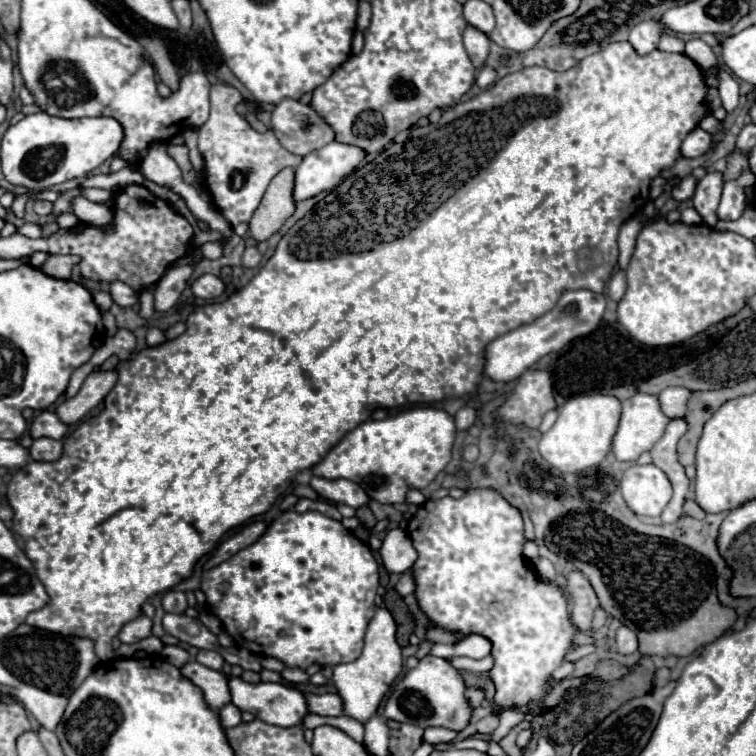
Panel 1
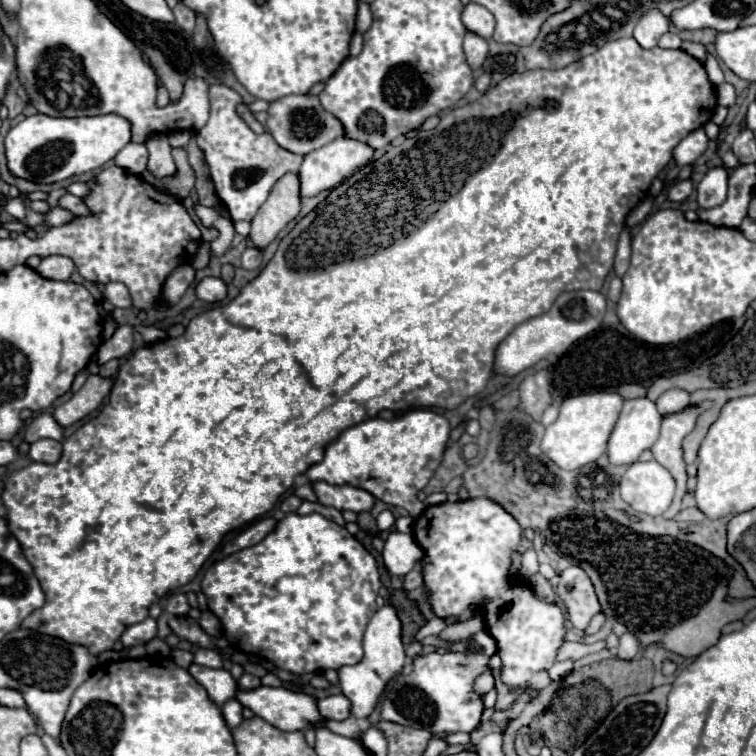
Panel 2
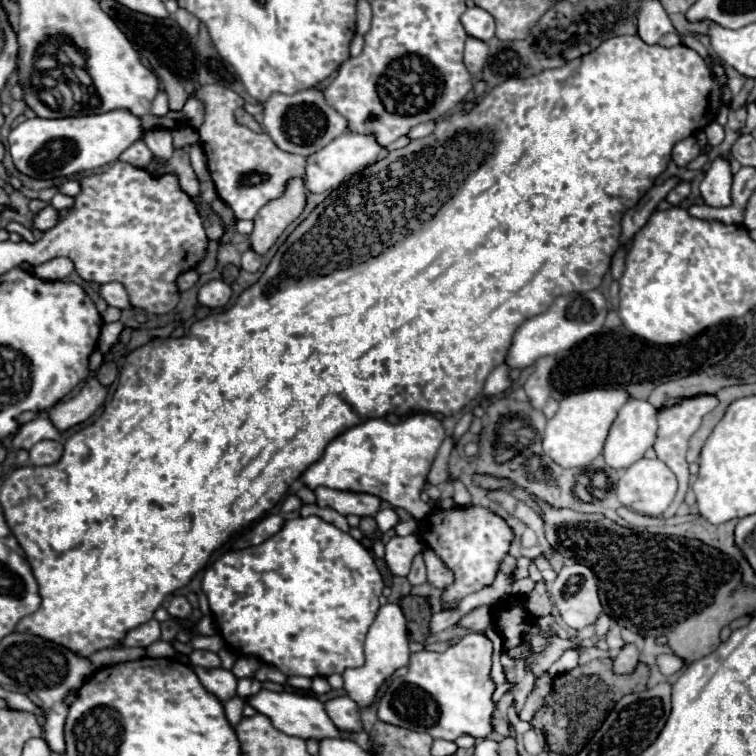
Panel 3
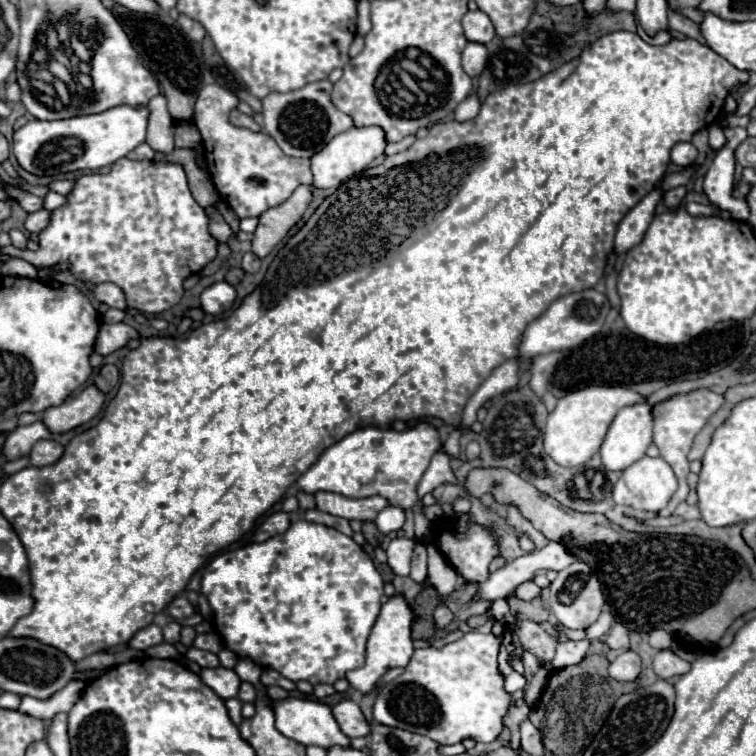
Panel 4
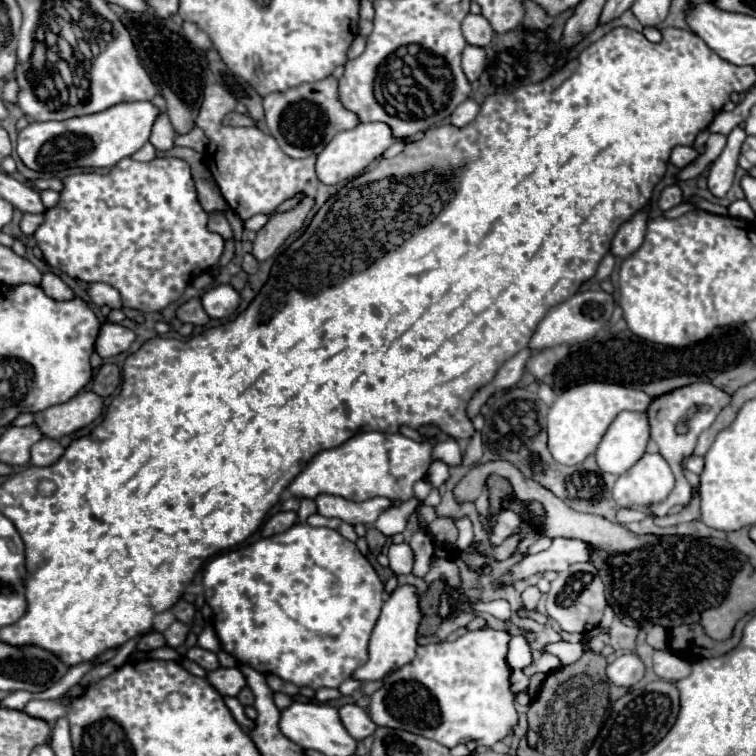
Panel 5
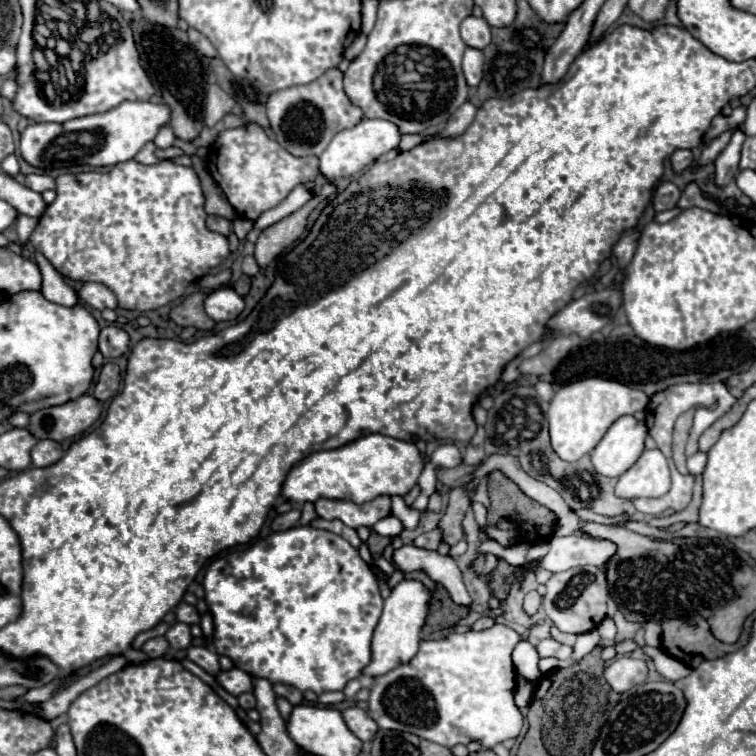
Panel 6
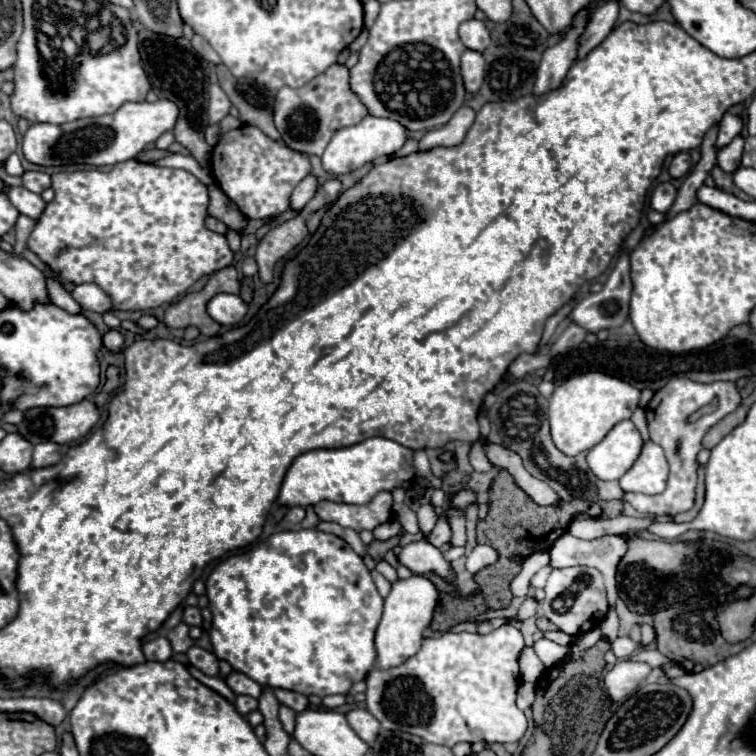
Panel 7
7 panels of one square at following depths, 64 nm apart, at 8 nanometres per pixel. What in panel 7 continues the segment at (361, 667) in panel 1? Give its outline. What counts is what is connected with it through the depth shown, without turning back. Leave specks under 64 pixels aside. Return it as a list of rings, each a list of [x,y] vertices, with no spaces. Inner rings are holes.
[[[410,576],[406,580],[396,580],[392,592],[384,600],[384,614],[376,630],[376,652],[378,668],[392,668],[402,664],[402,658],[410,658],[418,652],[422,644],[422,634],[430,626],[434,610],[438,604],[438,588],[432,580],[424,576]]]

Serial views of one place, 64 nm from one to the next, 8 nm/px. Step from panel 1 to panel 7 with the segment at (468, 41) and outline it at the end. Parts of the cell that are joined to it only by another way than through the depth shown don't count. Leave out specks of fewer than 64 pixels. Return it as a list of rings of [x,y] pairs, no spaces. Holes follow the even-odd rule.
[[[466,50],[462,54],[462,78],[468,94],[476,94],[484,82],[484,58],[480,52]]]

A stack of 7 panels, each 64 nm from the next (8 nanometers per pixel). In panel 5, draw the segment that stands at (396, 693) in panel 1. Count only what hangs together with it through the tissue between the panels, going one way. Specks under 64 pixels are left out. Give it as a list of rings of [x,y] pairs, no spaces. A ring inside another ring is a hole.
[[[482,628],[476,632],[466,632],[454,642],[436,642],[418,646],[416,658],[398,668],[388,676],[388,680],[370,696],[370,718],[376,726],[406,730],[430,740],[446,748],[454,748],[456,744],[466,744],[474,740],[480,746],[494,746],[498,740],[514,734],[518,724],[518,712],[514,708],[514,694],[510,690],[510,666],[506,660],[510,634],[506,630]]]

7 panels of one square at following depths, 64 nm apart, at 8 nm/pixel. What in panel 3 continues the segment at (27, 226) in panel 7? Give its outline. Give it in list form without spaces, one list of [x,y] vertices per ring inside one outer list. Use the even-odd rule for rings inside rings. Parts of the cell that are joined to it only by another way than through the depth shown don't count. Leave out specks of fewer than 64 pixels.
[[[46,206],[44,210],[40,210],[40,212],[34,216],[32,228],[44,232],[44,230],[48,230],[48,228],[52,228],[52,226],[56,224],[56,218],[58,218],[58,212],[56,212],[52,206]]]

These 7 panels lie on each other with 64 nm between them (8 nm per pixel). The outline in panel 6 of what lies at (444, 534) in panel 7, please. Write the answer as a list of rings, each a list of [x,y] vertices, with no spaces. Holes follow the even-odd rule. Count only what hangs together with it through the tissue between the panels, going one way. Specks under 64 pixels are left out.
[[[434,528],[432,532],[426,532],[414,540],[414,544],[430,548],[430,550],[436,550],[440,546],[440,542],[442,542],[442,530],[440,528]]]

